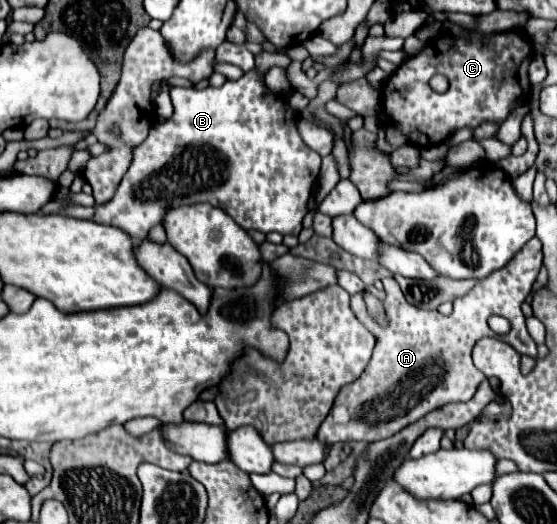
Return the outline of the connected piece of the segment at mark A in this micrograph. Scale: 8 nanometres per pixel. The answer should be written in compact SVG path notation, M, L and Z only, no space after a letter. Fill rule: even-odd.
M535 236L503 268L491 272L479 282L477 288L457 298L449 316L443 316L437 310L423 310L409 304L399 284L393 278L385 278L383 286L387 298L383 300L383 304L389 316L389 328L377 328L377 324L369 320L363 294L351 296L351 310L357 320L375 336L375 350L363 374L355 382L339 390L329 416L321 424L319 440L325 444L347 440L363 440L371 444L397 434L431 410L437 410L451 402L469 400L475 394L479 382L485 378L471 360L475 342L485 336L503 340L521 354L537 356L537 346L525 328L521 304L527 294L531 294L541 264L541 242ZM493 314L503 316L511 322L511 330L507 334L497 334L489 328L487 320Z

